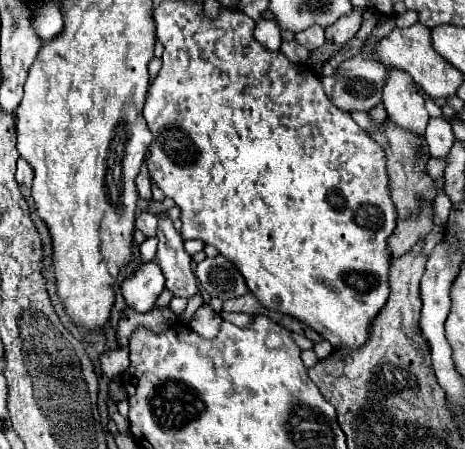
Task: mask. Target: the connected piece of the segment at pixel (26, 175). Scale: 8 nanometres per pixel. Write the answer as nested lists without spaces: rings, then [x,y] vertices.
[[[20,159],[20,161],[18,161],[18,171],[16,171],[16,181],[18,181],[18,185],[30,187],[30,185],[32,185],[32,177],[34,177],[34,173],[32,173],[30,165]]]

